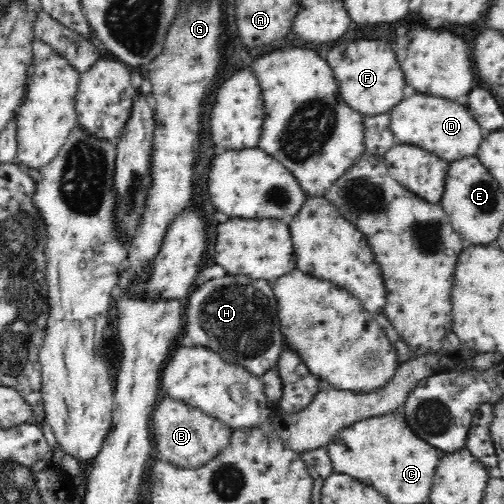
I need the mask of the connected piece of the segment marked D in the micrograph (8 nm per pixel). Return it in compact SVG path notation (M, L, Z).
M416 92L392 108L390 118L390 129L398 143L418 145L449 163L475 156L485 137L483 128L464 102L443 96Z

